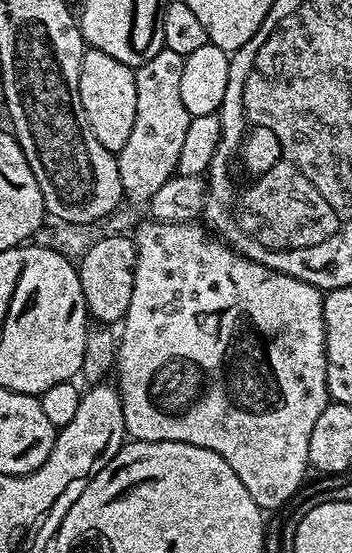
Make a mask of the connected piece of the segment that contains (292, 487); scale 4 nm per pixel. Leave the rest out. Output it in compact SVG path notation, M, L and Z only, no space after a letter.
M147 219L134 229L136 262L134 263L134 287L130 295L130 307L126 311L122 328L118 333L114 388L120 395L125 434L134 441L173 441L190 443L194 447L206 447L214 451L234 467L234 475L242 479L246 491L265 511L284 505L300 489L304 476L310 473L307 452L310 433L318 415L328 403L326 383L326 331L324 330L325 294L302 279L294 279L289 273L268 269L261 261L252 261L243 253L237 253L231 244L211 237L200 223L168 225L165 221Z

